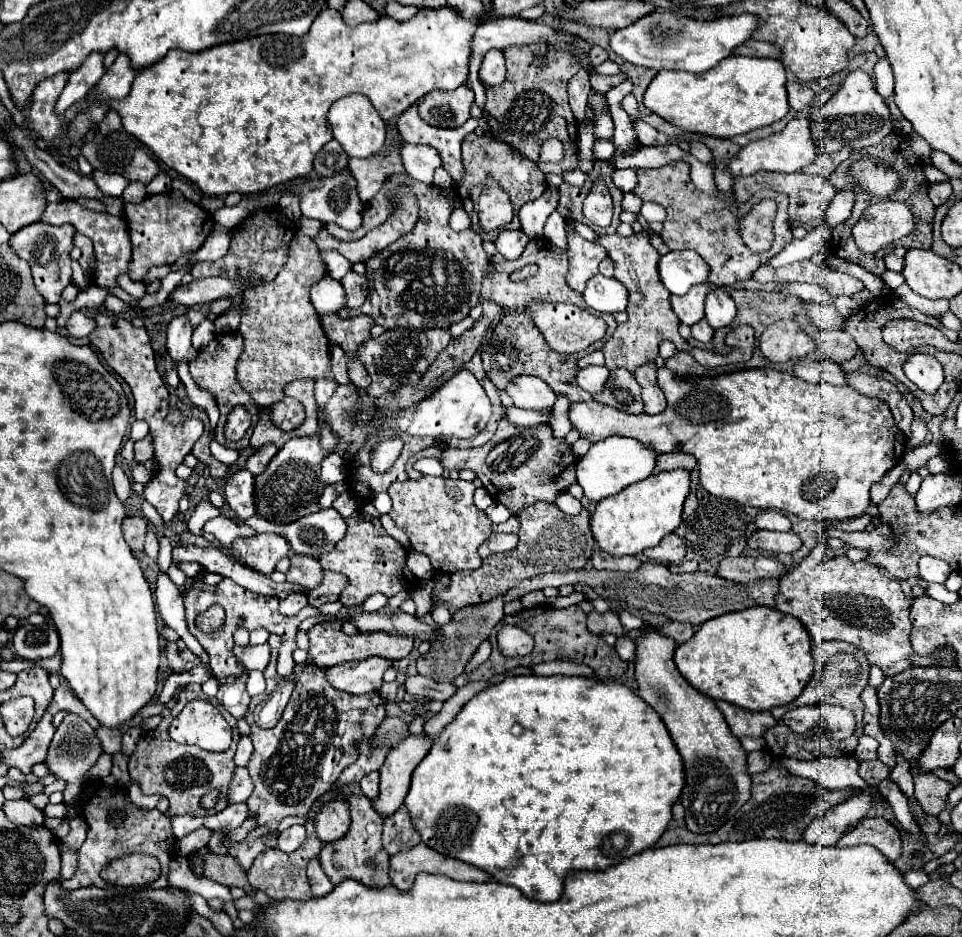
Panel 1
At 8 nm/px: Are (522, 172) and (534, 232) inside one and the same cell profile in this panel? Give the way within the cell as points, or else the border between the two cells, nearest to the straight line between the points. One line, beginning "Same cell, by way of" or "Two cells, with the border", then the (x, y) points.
Two cells, with the border (521, 229), (521, 222), (518, 216), (520, 208), (522, 208), (524, 204), (536, 200), (536, 198), (542, 196), (542, 194), (546, 191), (547, 187)

